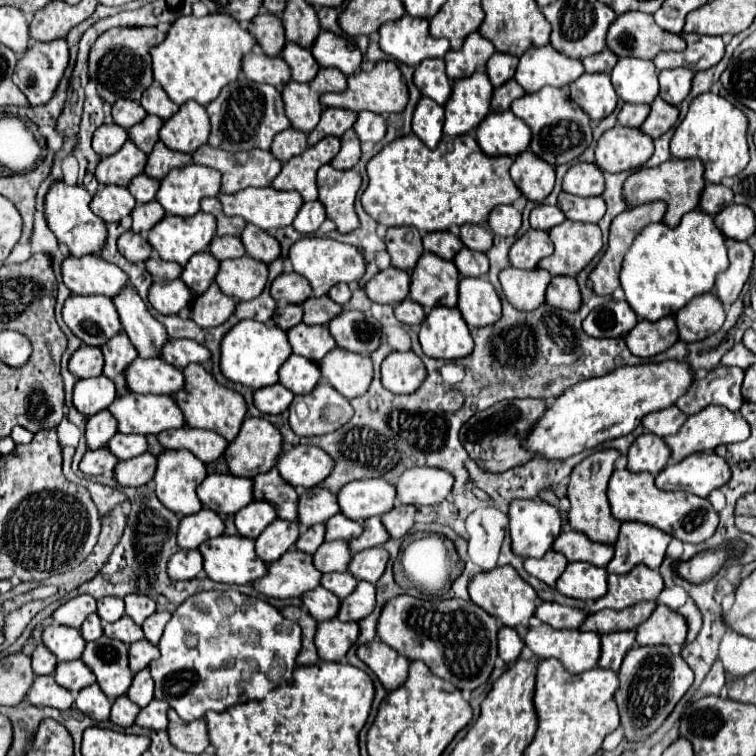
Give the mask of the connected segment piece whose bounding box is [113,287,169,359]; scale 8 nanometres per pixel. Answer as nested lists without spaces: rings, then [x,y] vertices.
[[[131,287],[131,291],[123,291],[123,295],[117,295],[113,303],[119,311],[125,333],[131,339],[133,347],[137,349],[139,357],[161,359],[161,351],[163,351],[163,345],[169,341],[169,335],[163,323],[159,323],[149,313],[149,309],[145,307],[137,291]]]

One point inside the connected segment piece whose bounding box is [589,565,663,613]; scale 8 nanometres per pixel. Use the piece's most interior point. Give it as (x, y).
(641, 583)

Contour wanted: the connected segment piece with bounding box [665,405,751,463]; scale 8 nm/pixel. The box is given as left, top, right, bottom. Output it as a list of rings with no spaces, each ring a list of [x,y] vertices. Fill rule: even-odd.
[[[709,405],[705,407],[703,411],[699,411],[697,415],[691,415],[687,417],[687,421],[683,423],[683,427],[679,429],[677,435],[671,435],[665,439],[665,443],[669,445],[671,449],[671,463],[679,463],[681,459],[693,455],[693,453],[699,453],[699,451],[713,451],[717,445],[729,445],[729,443],[739,443],[739,441],[745,441],[749,437],[751,429],[749,429],[749,423],[725,409],[725,407],[719,407],[719,405]]]

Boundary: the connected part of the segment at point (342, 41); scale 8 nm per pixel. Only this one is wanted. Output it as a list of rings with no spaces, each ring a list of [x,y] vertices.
[[[321,31],[315,39],[311,53],[321,67],[335,67],[345,75],[353,75],[361,65],[361,51],[349,37],[339,37],[331,31]]]

